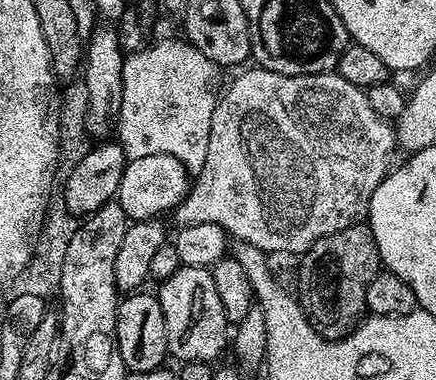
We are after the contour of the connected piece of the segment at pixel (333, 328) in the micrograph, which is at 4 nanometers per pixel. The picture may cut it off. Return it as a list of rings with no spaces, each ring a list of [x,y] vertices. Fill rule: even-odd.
[[[356,223],[314,241],[298,258],[297,300],[309,323],[330,341],[340,341],[353,332],[367,313],[369,283],[381,271],[377,243],[366,224]]]

